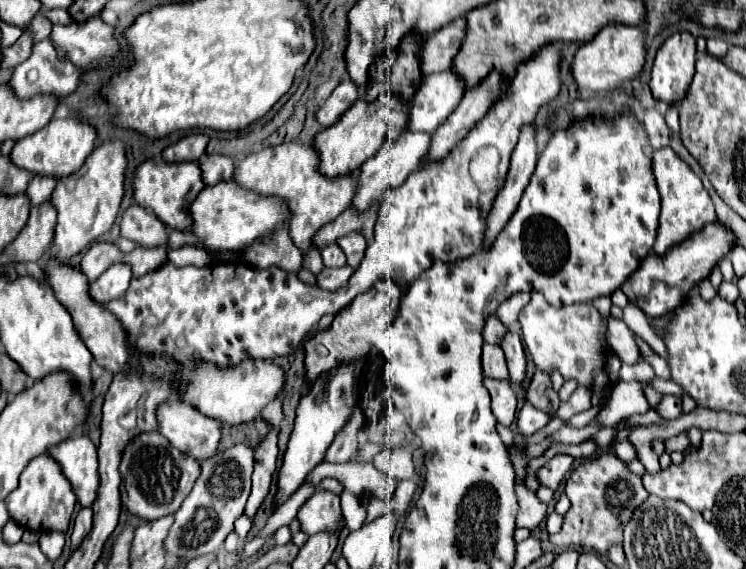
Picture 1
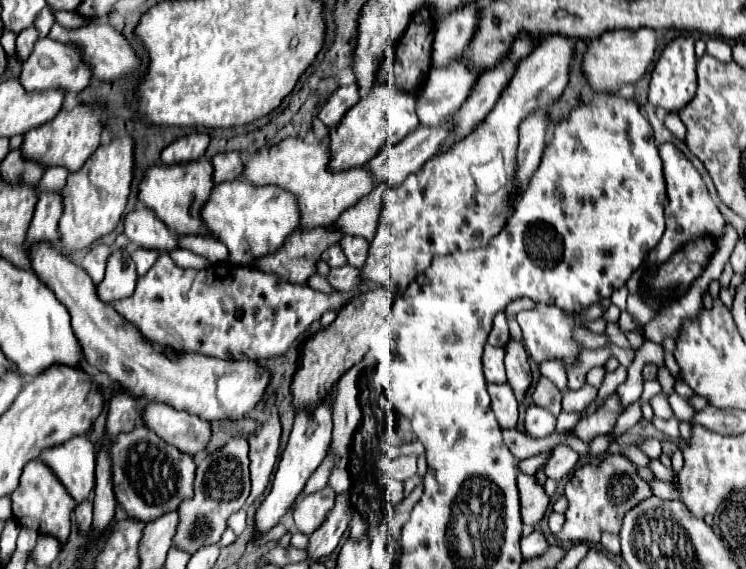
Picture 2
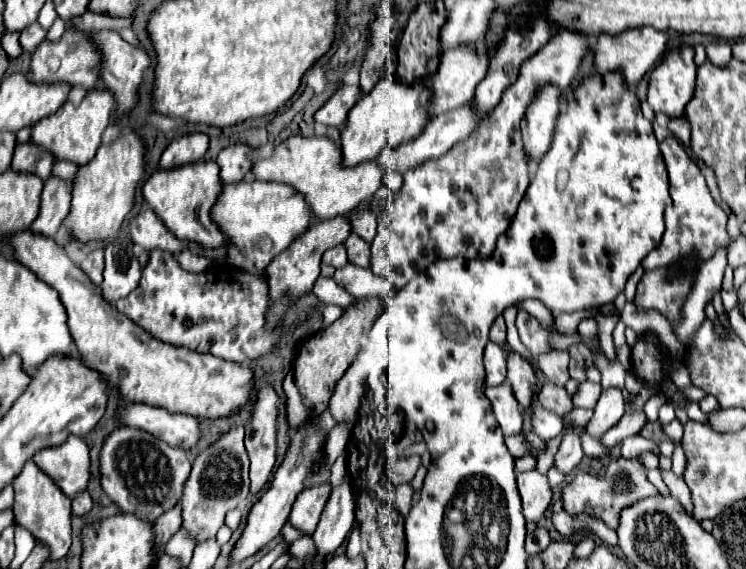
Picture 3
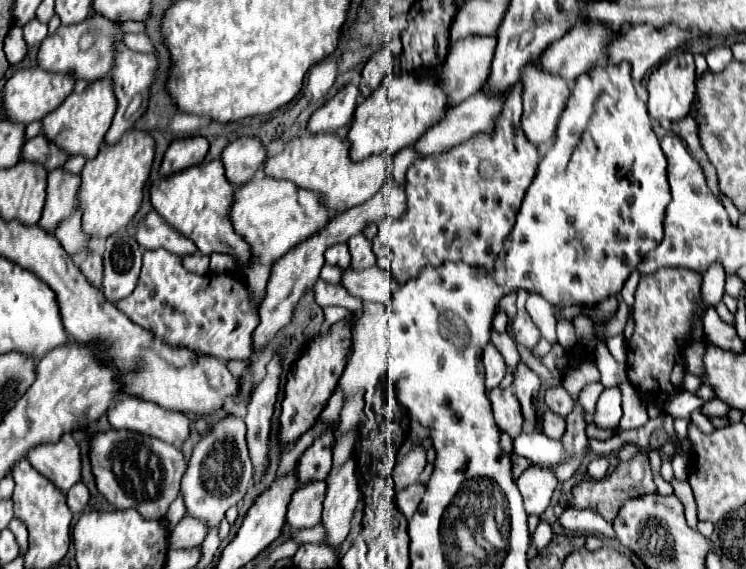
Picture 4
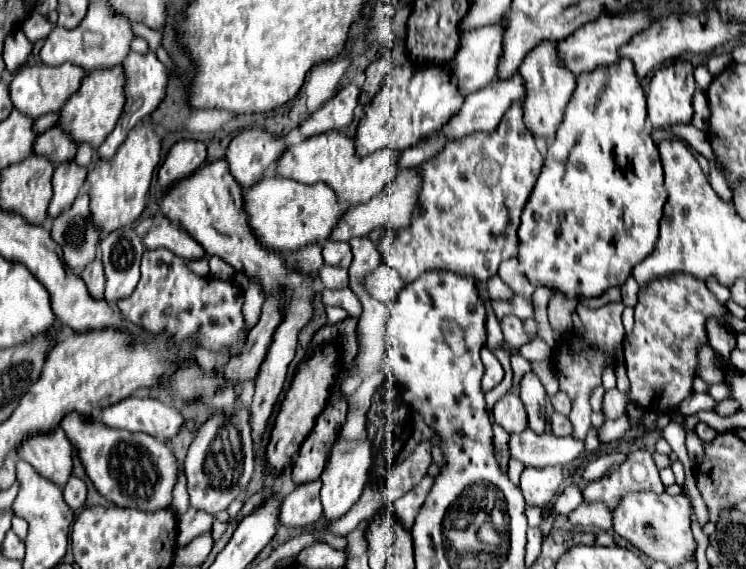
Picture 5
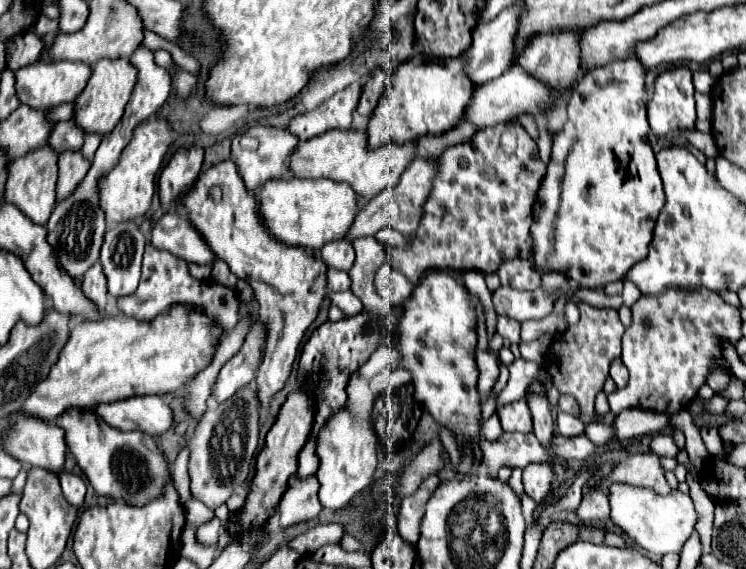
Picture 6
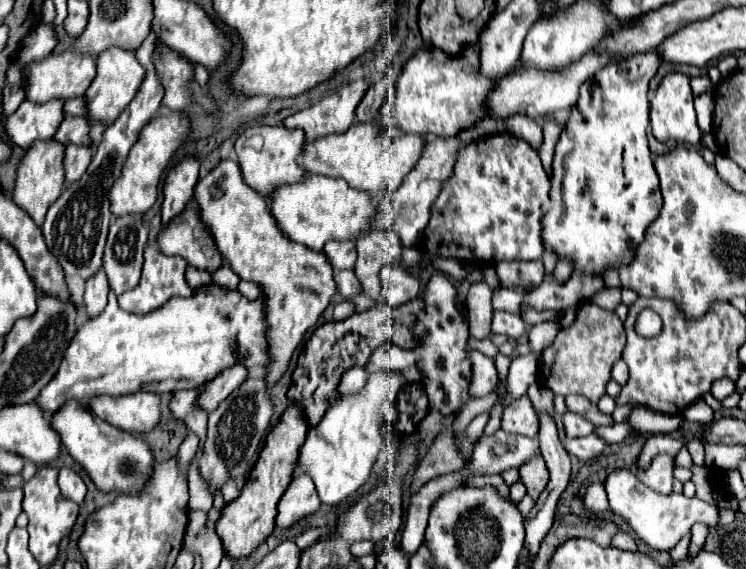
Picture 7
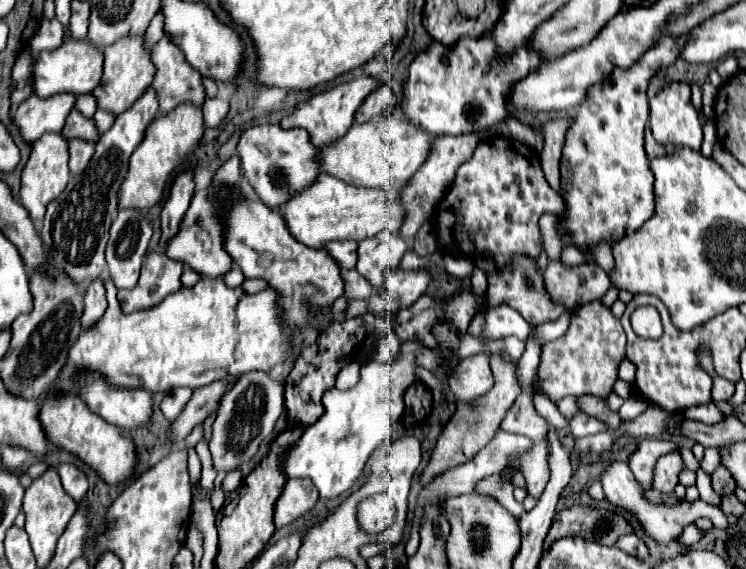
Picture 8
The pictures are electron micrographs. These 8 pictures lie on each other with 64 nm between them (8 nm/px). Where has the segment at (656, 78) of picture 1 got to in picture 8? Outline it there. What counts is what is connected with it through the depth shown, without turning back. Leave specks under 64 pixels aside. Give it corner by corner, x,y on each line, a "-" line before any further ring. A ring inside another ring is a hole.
668,82
662,92
650,100
650,128
660,144
682,144
700,150
702,144
702,124
696,108
690,102
690,86
686,82

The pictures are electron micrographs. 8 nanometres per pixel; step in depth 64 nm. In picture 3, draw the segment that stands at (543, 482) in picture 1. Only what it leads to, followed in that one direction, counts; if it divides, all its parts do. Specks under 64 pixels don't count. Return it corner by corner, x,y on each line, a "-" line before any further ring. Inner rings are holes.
566,434
558,448
558,454
554,458
554,468
558,468
562,474
570,474
580,464
582,456
584,456
584,452
580,448
578,434

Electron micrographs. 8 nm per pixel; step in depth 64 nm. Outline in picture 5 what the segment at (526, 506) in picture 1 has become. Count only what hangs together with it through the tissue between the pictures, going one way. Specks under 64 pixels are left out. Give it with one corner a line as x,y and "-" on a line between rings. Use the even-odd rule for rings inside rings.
524,468
520,490
526,498
526,506
538,506
542,510
548,508
562,480
562,468

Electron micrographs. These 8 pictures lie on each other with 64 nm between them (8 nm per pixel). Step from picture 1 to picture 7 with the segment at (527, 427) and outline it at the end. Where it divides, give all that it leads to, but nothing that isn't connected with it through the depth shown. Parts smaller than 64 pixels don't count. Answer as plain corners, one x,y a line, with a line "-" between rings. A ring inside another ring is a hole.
566,412
562,416
562,424
564,424
564,432
568,438
578,438
578,436
588,436
594,432
594,426
584,420
582,416
576,416
572,412

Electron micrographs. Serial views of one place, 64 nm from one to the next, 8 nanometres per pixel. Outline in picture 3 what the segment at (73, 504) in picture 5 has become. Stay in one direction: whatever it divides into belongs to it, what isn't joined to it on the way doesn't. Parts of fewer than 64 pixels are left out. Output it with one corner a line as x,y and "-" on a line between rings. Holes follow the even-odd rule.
80,492
74,500
72,500
72,512
74,516
84,516
92,510
92,498
88,492

